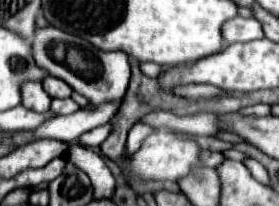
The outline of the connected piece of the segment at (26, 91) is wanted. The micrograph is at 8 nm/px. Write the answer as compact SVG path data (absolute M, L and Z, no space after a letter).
M26 81L24 85L20 85L20 91L22 91L22 101L20 105L24 105L26 109L32 109L32 111L48 111L50 109L50 95L42 89L42 83L38 81Z

